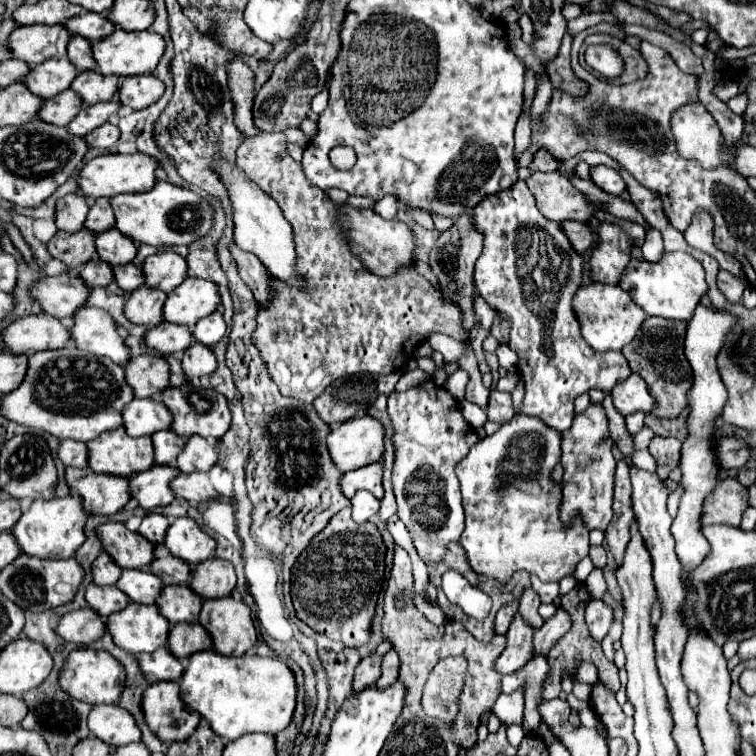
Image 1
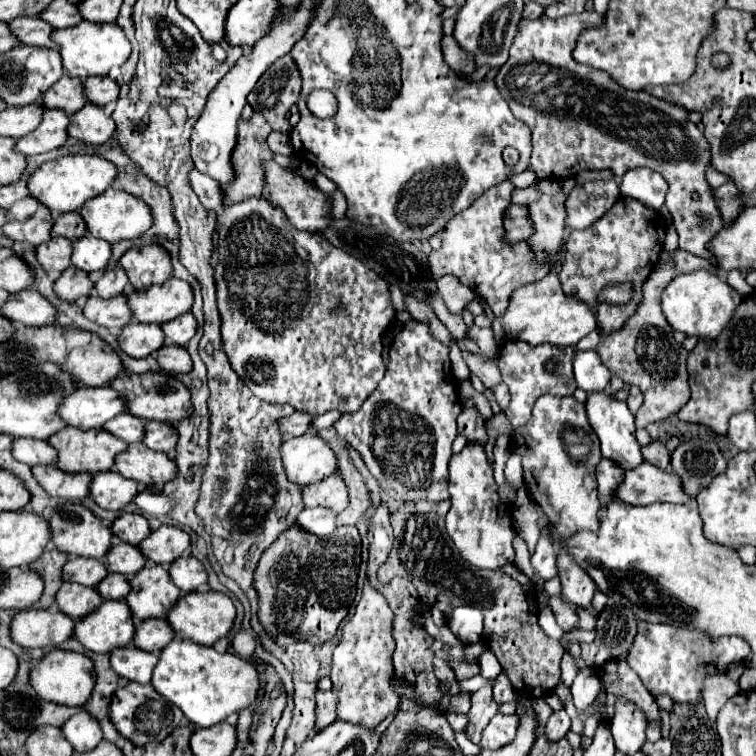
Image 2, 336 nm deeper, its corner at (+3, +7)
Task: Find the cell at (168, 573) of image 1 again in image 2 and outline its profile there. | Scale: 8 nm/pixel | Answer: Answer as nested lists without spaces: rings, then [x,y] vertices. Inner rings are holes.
[[[115,542],[109,554],[103,558],[103,564],[109,572],[119,572],[127,578],[133,578],[133,574],[137,574],[137,570],[141,570],[141,566],[145,566],[147,562],[141,550],[137,550],[137,546]]]

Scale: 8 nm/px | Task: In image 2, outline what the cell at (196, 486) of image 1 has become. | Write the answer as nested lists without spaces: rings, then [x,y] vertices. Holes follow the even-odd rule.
[[[143,442],[129,444],[123,454],[117,454],[115,468],[125,478],[149,486],[163,486],[173,480],[173,474],[177,474],[177,466],[167,454],[149,450]]]

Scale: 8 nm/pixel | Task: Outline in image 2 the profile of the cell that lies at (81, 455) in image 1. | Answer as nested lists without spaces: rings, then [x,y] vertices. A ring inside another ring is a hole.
[[[15,438],[13,456],[29,466],[57,464],[57,450],[53,450],[53,446],[49,446],[47,440],[39,440],[39,438]]]

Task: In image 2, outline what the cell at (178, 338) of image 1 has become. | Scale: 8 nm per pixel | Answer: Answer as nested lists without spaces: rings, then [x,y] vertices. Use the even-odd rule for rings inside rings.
[[[127,324],[119,336],[119,346],[125,354],[133,358],[145,358],[155,354],[165,344],[165,334],[161,326],[145,326],[145,324]]]

